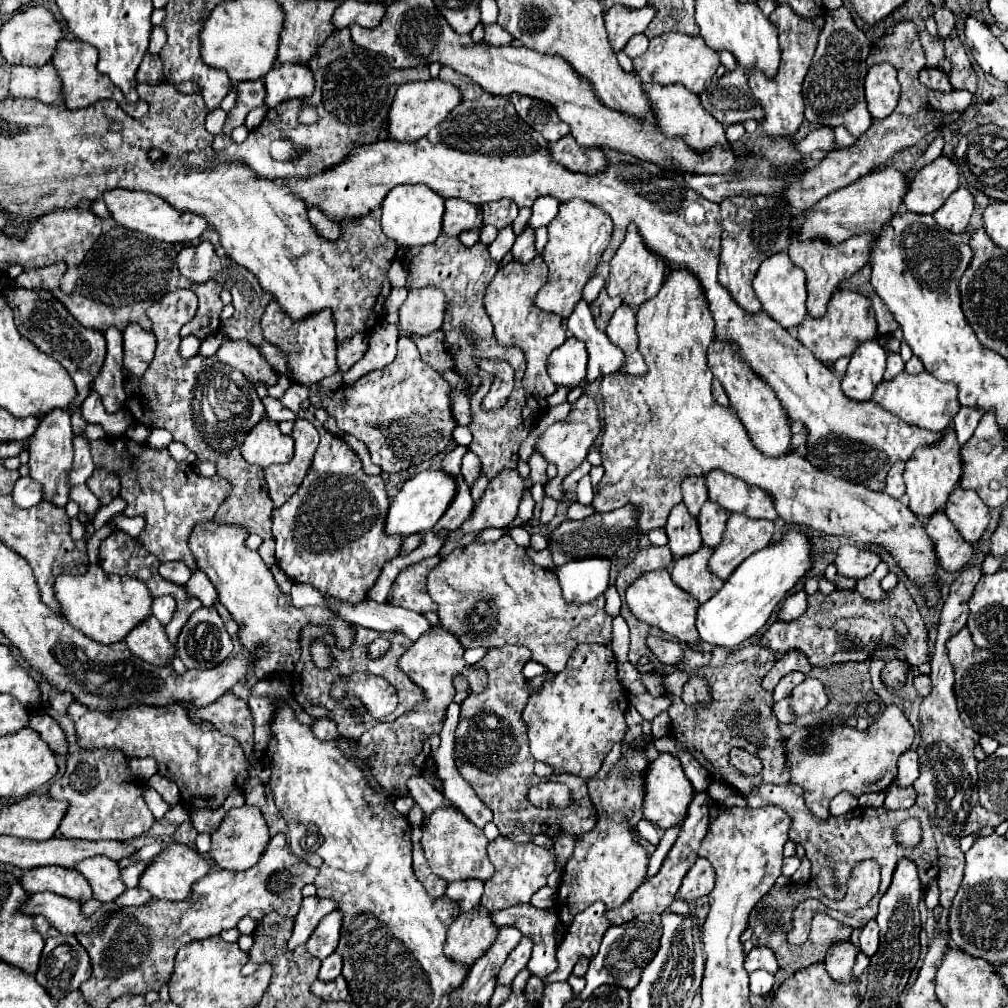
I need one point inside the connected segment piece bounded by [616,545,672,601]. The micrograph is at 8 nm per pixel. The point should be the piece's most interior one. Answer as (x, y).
(650, 558)

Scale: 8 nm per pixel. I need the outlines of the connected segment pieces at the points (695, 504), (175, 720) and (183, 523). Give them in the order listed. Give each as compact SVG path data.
M688 477L680 483L682 487L682 501L688 507L690 515L696 517L702 503L708 499L708 491L704 487L704 477Z
M72 703L68 707L68 717L76 725L76 743L86 749L116 749L128 759L134 757L154 757L160 775L174 781L180 787L180 799L188 809L208 807L218 809L222 801L234 791L236 777L242 769L248 769L246 755L240 743L222 735L212 723L194 723L188 709L180 705L172 707L148 707L134 705L122 713L102 713L80 707Z
M104 437L104 439L90 441L90 451L92 451L92 459L98 469L114 471L114 475L120 477L120 497L126 501L124 515L142 517L146 521L146 525L144 525L142 533L136 537L136 541L140 541L158 561L182 561L192 573L198 571L196 559L188 547L188 537L190 537L194 525L214 519L216 509L226 501L226 497L232 491L232 485L220 477L202 477L188 463L172 461L168 449L154 449L150 445L136 443L126 437L120 437L120 439Z

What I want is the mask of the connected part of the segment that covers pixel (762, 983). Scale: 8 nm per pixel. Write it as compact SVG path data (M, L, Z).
M756 971L750 975L750 993L752 995L768 995L774 987L774 975L766 971Z

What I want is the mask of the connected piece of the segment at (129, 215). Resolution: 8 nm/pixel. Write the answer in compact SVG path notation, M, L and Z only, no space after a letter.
M110 189L104 193L104 201L118 225L124 225L128 229L136 229L146 233L148 237L154 237L162 243L192 243L198 239L210 225L202 215L178 211L168 201L154 193L146 191L130 191L130 189Z

